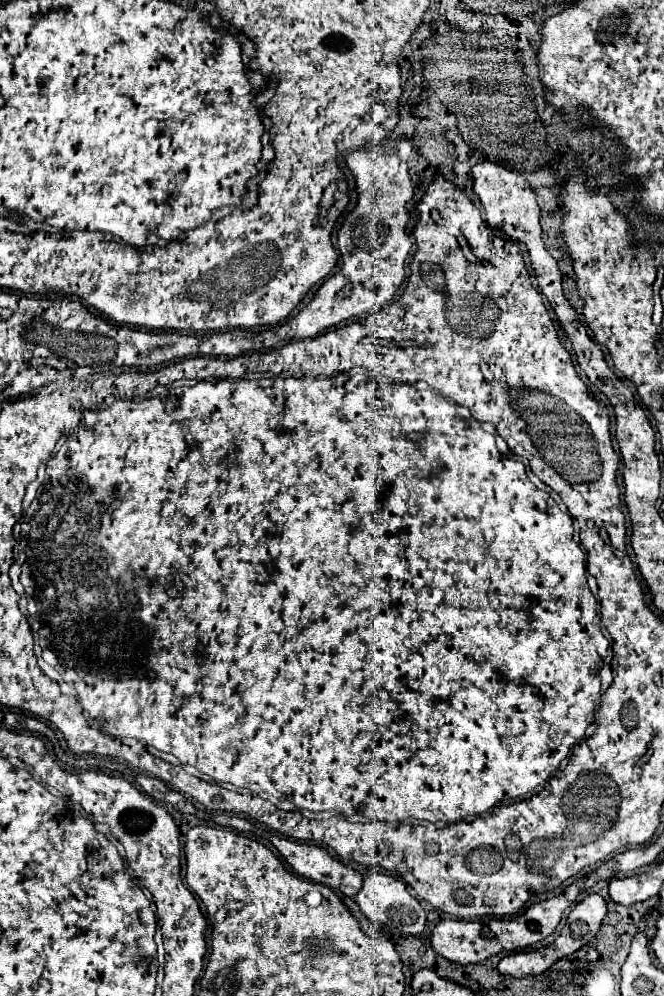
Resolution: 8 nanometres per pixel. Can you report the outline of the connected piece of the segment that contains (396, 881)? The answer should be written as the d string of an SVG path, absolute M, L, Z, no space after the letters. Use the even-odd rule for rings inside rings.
M379 871L364 875L362 887L355 895L355 901L361 907L361 911L377 925L387 925L407 935L421 935L425 929L425 911L399 877Z

